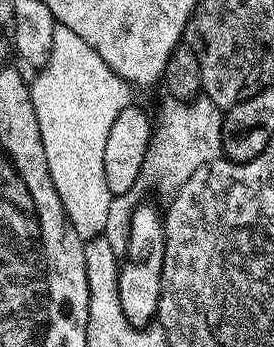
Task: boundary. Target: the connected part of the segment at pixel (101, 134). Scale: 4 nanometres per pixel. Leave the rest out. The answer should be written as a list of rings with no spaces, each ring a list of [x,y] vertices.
[[[55,23],[52,30],[52,50],[48,62],[42,68],[37,69],[35,76],[38,77],[29,81],[30,99],[36,110],[36,122],[40,128],[39,140],[44,146],[44,158],[48,162],[48,174],[52,178],[52,186],[56,186],[56,194],[66,212],[66,222],[70,225],[71,232],[83,242],[96,239],[105,233],[108,222],[108,206],[112,199],[108,190],[108,181],[104,178],[104,146],[108,142],[108,130],[112,130],[112,122],[116,122],[116,118],[120,118],[120,110],[131,107],[131,85],[127,84],[124,78],[120,78],[120,74],[116,74],[112,70],[112,66],[108,66],[108,62],[104,62],[104,58],[100,58],[100,54],[96,54],[96,50],[92,50],[92,46],[88,46],[88,42],[84,42],[84,38],[80,38],[80,34],[75,34],[74,31],[68,30],[68,26],[59,23]]]

